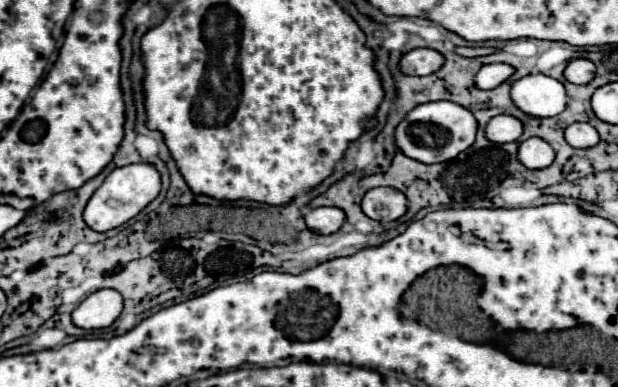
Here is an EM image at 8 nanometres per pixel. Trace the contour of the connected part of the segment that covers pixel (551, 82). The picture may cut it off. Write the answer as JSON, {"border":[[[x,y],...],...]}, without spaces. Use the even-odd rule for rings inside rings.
{"border":[[[543,73],[527,75],[513,83],[511,97],[523,113],[533,117],[555,117],[565,109],[567,103],[563,83]]]}

